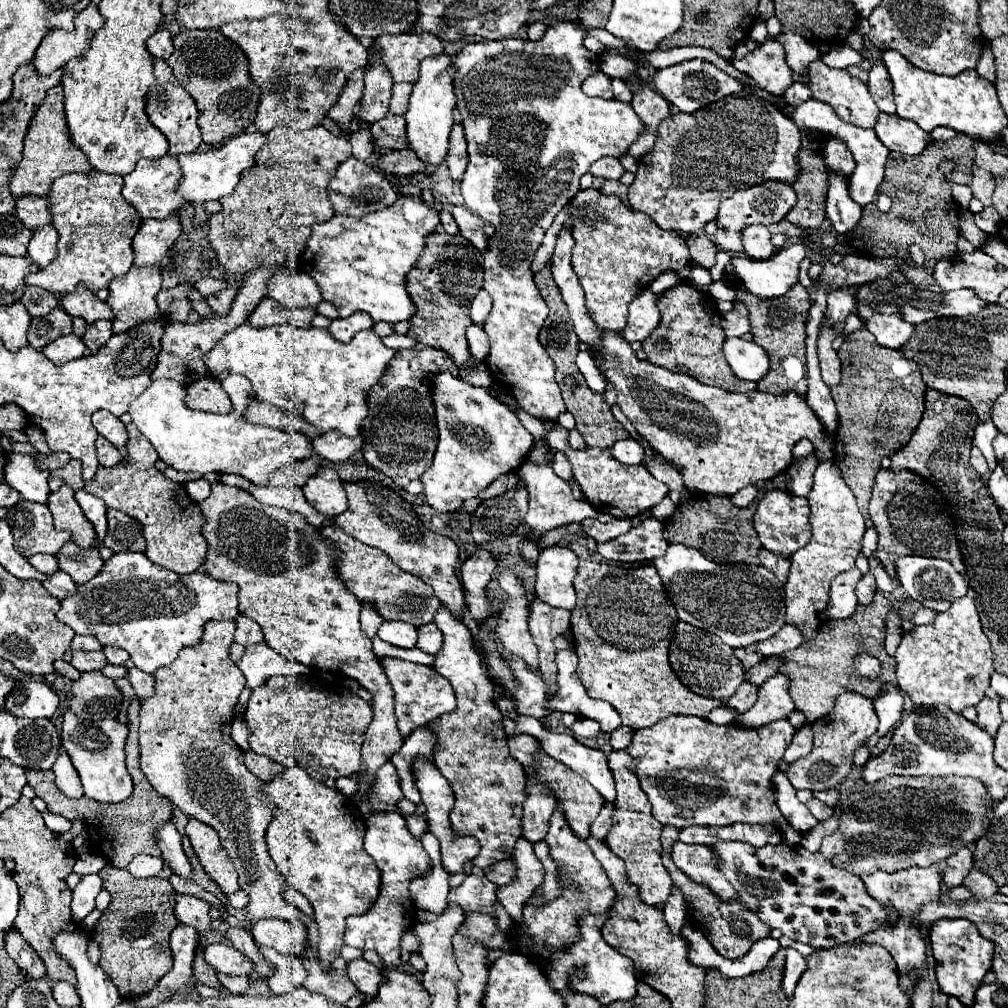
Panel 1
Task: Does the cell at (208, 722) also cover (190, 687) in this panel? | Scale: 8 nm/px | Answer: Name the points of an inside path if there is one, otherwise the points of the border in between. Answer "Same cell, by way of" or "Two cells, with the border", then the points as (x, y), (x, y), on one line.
Same cell, by way of (210, 713), (199, 688)

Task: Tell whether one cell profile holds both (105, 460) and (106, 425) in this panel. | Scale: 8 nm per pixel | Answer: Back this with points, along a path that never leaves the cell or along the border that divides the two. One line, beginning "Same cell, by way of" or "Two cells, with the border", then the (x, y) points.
Two cells, with the border (99, 435), (106, 438), (106, 440), (108, 440), (110, 444), (116, 446), (116, 448), (123, 450)

